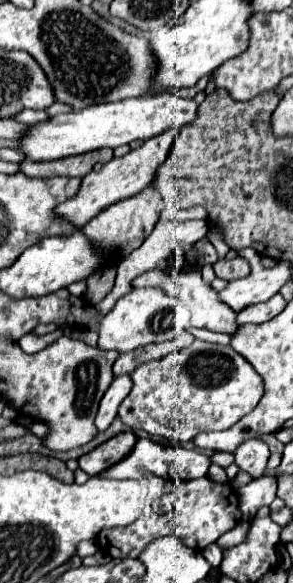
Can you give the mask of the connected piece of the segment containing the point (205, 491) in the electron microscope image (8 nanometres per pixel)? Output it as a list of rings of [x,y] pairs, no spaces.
[[[208,477],[194,479],[194,481],[184,481],[184,483],[172,483],[172,493],[176,495],[174,509],[170,513],[154,513],[154,509],[146,509],[138,521],[126,525],[126,527],[114,527],[114,529],[104,529],[96,541],[100,549],[106,547],[116,547],[118,557],[132,557],[136,559],[146,545],[158,537],[164,535],[178,535],[188,547],[202,551],[204,547],[216,543],[220,535],[226,531],[234,529],[238,519],[240,519],[240,509],[238,509],[238,495],[234,489],[230,489],[228,483],[216,483]]]

